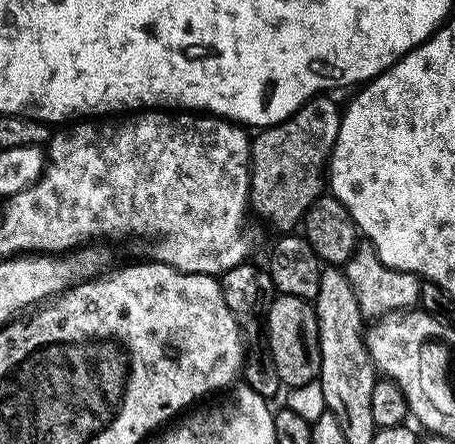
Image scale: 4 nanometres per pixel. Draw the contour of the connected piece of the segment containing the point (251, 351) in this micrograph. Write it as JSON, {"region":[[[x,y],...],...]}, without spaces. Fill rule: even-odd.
{"region":[[[244,263],[225,271],[219,277],[221,295],[225,295],[225,303],[229,303],[229,311],[233,311],[233,319],[237,319],[239,331],[243,334],[245,352],[243,354],[242,380],[257,395],[268,399],[274,399],[279,389],[284,388],[283,380],[277,375],[277,367],[273,364],[273,355],[267,349],[265,340],[265,322],[267,308],[271,300],[277,296],[277,290],[271,274],[262,264],[251,265]]]}

